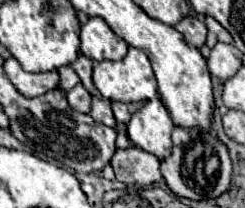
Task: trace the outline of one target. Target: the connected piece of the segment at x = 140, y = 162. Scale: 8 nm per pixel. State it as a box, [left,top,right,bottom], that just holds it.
[111,147,163,185]

